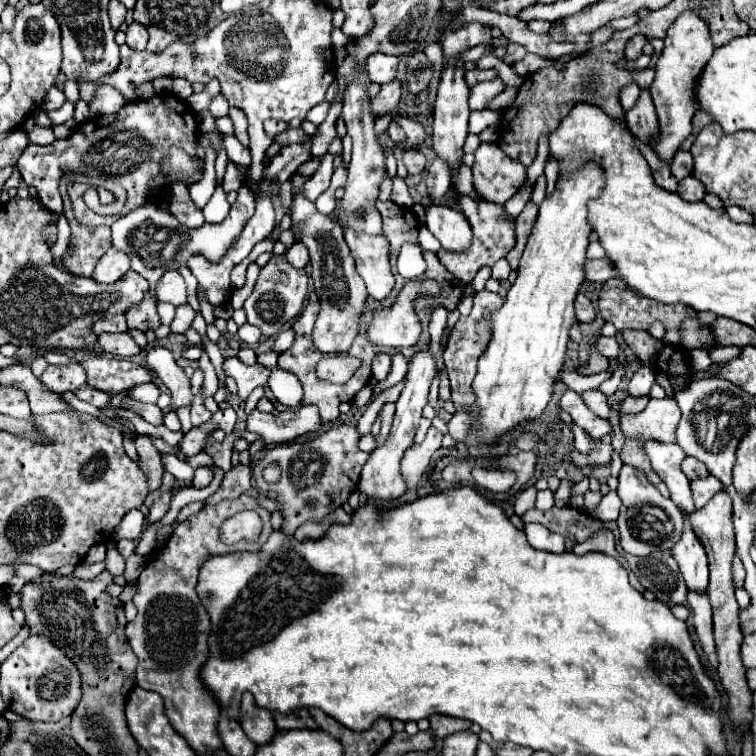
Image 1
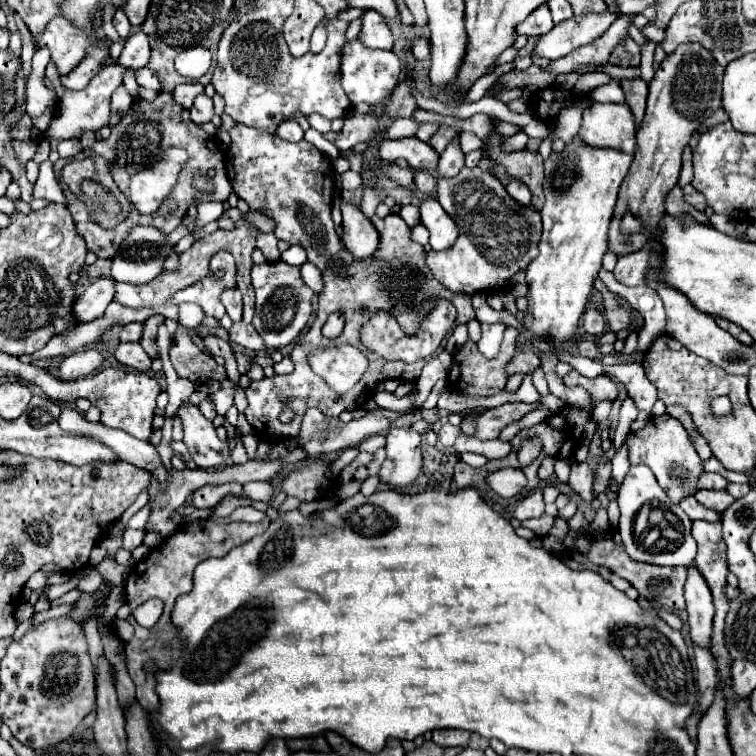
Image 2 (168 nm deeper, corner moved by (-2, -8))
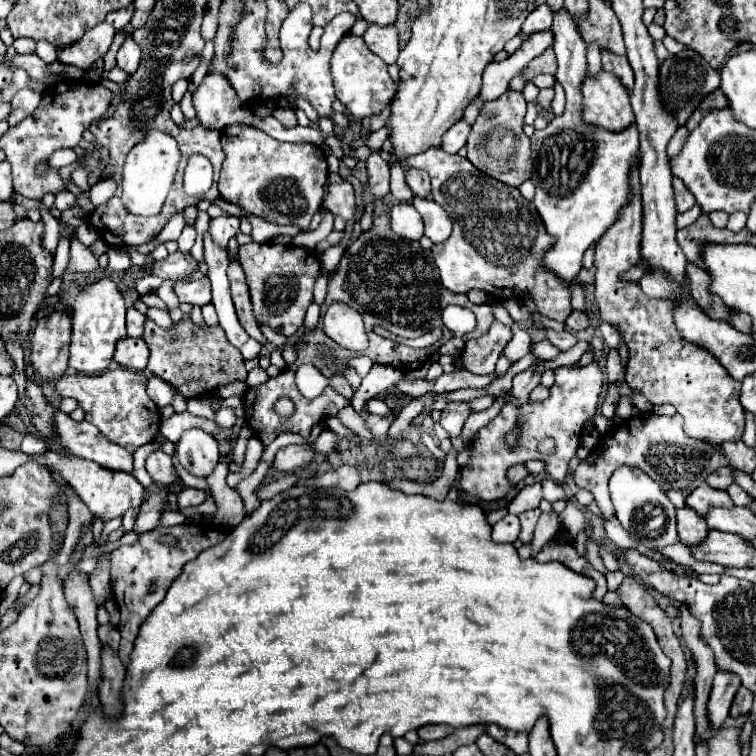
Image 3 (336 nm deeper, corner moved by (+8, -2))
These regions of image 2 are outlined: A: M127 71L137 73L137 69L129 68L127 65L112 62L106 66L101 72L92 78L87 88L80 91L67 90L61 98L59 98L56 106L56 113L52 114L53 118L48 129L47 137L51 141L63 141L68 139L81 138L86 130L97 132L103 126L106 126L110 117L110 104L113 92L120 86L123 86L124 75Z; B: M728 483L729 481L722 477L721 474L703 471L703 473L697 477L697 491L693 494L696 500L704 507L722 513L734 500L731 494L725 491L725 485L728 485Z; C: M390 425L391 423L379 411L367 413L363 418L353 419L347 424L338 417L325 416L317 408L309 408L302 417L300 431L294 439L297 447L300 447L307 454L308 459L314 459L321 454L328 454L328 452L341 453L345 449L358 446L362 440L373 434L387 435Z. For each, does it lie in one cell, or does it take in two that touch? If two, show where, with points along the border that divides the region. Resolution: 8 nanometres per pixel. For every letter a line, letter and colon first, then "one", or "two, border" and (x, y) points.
A: one
B: two, border (697, 489), (711, 488), (724, 489)
C: one

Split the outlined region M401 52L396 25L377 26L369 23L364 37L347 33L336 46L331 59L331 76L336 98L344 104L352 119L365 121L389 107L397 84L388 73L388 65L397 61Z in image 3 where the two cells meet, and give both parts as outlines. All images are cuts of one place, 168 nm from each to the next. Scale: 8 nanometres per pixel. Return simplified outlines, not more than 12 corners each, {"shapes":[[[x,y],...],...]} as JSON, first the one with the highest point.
{"shapes":[[[369,23],[363,37],[386,64],[401,52],[396,25]],[[363,37],[331,59],[336,98],[352,119],[389,107],[397,84]]]}

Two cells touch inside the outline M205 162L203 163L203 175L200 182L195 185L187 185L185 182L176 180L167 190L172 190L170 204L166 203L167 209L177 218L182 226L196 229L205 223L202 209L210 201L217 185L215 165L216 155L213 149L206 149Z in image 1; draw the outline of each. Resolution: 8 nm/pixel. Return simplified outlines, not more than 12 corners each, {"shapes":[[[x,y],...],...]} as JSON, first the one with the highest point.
{"shapes":[[[206,149],[200,182],[189,185],[189,196],[204,209],[217,185],[213,149]],[[176,180],[170,204],[178,223],[201,228],[205,218],[190,199],[189,185]]]}

